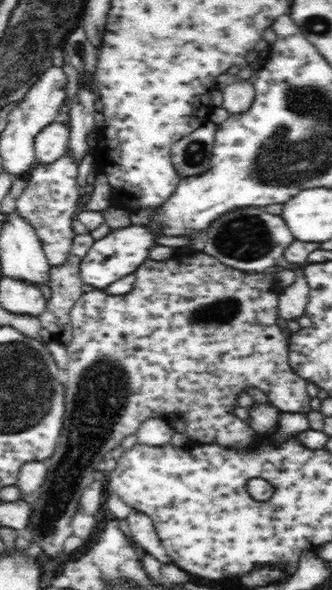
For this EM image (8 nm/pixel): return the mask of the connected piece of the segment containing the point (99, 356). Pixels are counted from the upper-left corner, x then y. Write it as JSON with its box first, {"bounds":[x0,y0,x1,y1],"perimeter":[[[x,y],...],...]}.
{"bounds":[23,252,311,559],"perimeter":[[[192,252],[188,256],[176,257],[172,256],[163,261],[155,261],[149,259],[145,261],[140,268],[135,271],[136,282],[133,289],[121,295],[113,295],[107,293],[103,289],[94,289],[92,291],[83,293],[81,298],[73,305],[70,312],[70,321],[72,328],[72,338],[66,344],[67,350],[70,354],[69,364],[66,368],[68,374],[67,387],[64,389],[64,405],[65,416],[62,426],[61,436],[59,437],[55,452],[50,456],[51,462],[47,470],[47,477],[44,483],[37,491],[37,500],[33,502],[32,514],[23,533],[31,541],[31,545],[39,550],[43,556],[55,559],[59,555],[64,556],[64,544],[67,538],[74,534],[71,522],[73,516],[80,508],[80,500],[83,490],[91,483],[94,483],[93,474],[95,472],[95,465],[100,460],[104,460],[109,455],[107,452],[113,450],[125,436],[135,434],[141,422],[145,422],[147,418],[153,416],[161,416],[161,418],[183,418],[187,424],[187,434],[194,443],[197,444],[217,444],[222,445],[227,449],[242,449],[242,452],[247,452],[249,448],[255,448],[259,444],[261,435],[254,431],[247,423],[235,418],[231,414],[231,410],[237,406],[237,394],[245,392],[247,386],[255,386],[261,388],[267,396],[268,400],[273,406],[276,406],[280,411],[285,412],[306,412],[311,411],[311,397],[305,390],[305,379],[302,379],[296,371],[293,371],[292,366],[287,364],[287,338],[281,332],[281,328],[277,326],[277,296],[279,294],[279,286],[275,276],[263,276],[261,273],[240,271],[226,264],[223,264],[219,259],[209,256],[203,252]]]}

